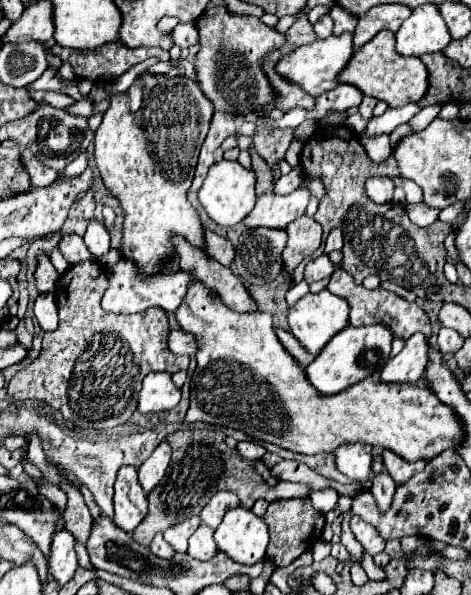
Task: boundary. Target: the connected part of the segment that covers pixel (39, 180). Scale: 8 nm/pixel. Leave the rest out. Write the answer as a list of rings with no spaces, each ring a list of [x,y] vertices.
[[[23,151],[23,161],[25,161],[25,167],[31,175],[33,187],[51,185],[59,177],[59,171],[55,171],[51,167],[45,167],[37,157],[31,157],[31,153],[27,153],[27,151]]]

